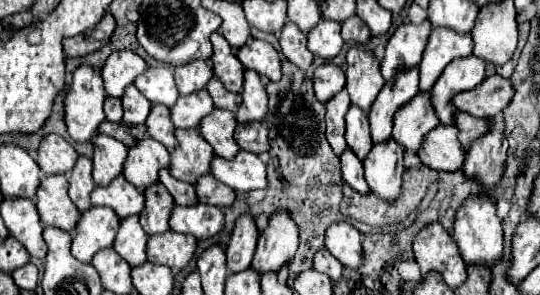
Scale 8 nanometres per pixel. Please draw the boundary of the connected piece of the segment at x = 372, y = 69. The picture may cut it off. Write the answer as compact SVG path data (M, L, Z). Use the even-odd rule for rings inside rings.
M353 47L347 51L347 63L345 63L345 75L347 75L347 91L351 97L351 103L361 107L361 111L371 111L371 105L375 103L381 87L385 85L385 79L379 71L379 61L375 55L365 47Z

